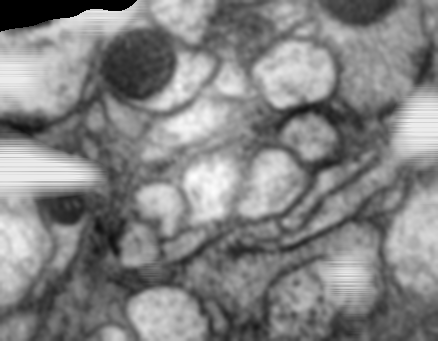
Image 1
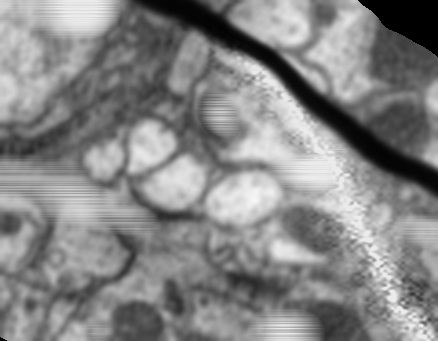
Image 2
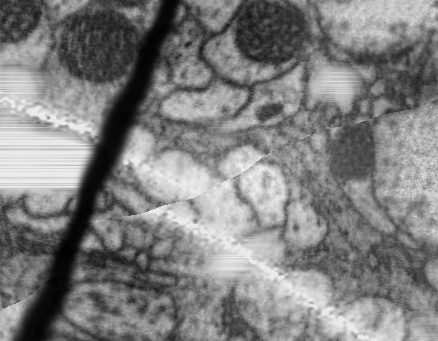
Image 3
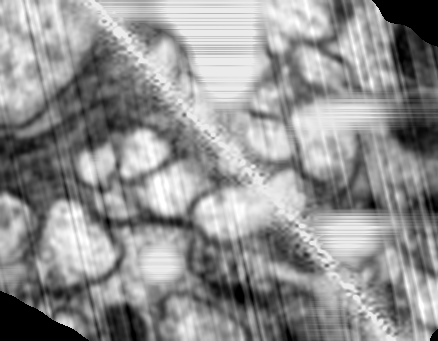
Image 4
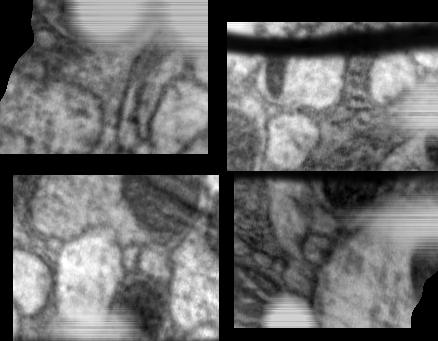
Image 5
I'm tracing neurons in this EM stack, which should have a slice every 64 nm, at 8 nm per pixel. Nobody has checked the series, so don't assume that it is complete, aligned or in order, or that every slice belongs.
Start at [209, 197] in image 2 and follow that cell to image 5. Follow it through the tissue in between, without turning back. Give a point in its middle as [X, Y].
[185, 108]

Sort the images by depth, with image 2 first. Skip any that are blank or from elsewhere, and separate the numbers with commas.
2, 4, 3, 1, 5

